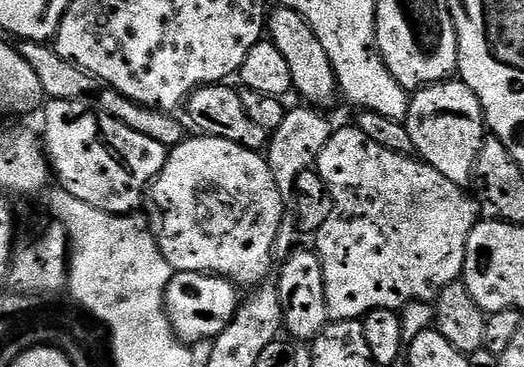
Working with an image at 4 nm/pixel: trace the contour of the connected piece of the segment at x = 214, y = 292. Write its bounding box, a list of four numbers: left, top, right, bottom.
[165,272,241,347]

